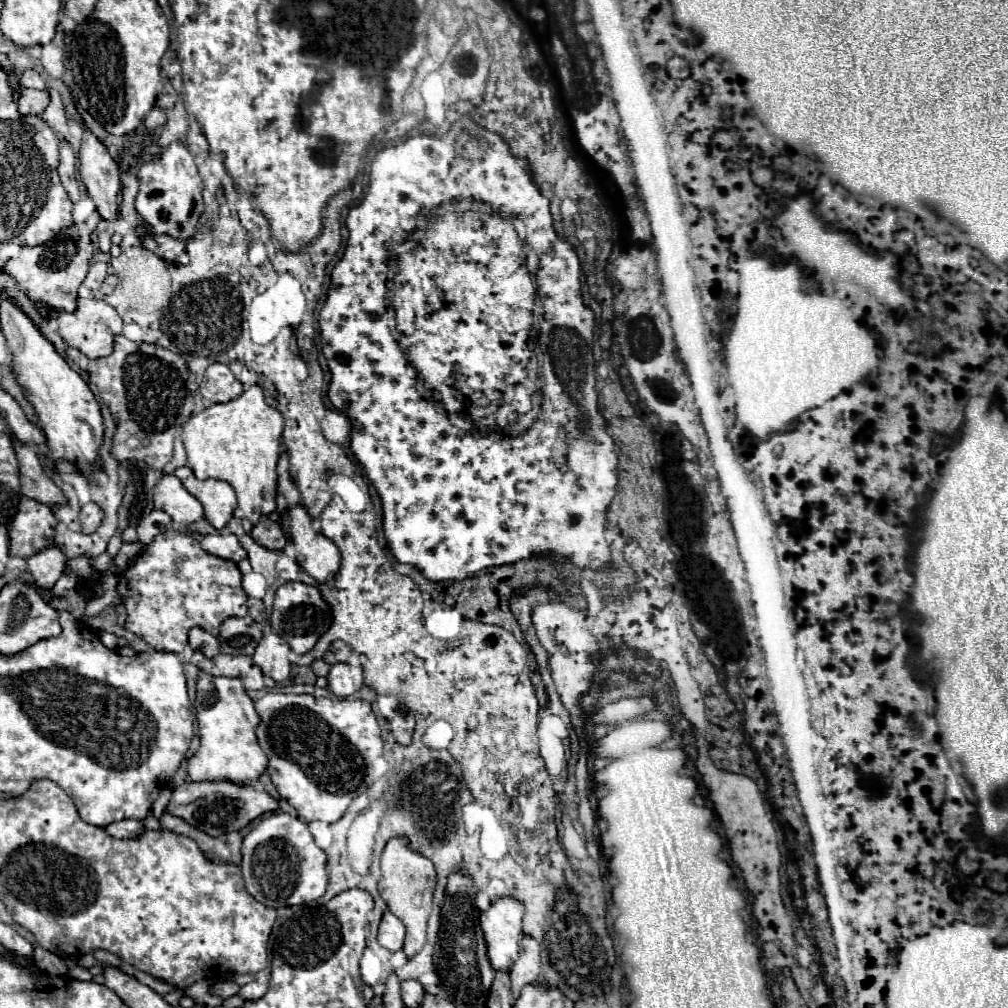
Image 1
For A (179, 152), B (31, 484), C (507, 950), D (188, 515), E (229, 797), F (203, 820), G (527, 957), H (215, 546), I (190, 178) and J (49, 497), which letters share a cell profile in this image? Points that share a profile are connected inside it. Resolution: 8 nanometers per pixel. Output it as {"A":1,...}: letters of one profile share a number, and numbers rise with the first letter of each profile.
{"A":1,"B":2,"C":3,"D":4,"E":5,"F":5,"G":6,"H":7,"I":1,"J":2}

